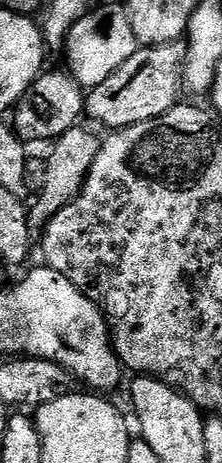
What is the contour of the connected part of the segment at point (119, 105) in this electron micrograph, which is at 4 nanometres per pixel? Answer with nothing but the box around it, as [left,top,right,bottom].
[84,42,186,129]

